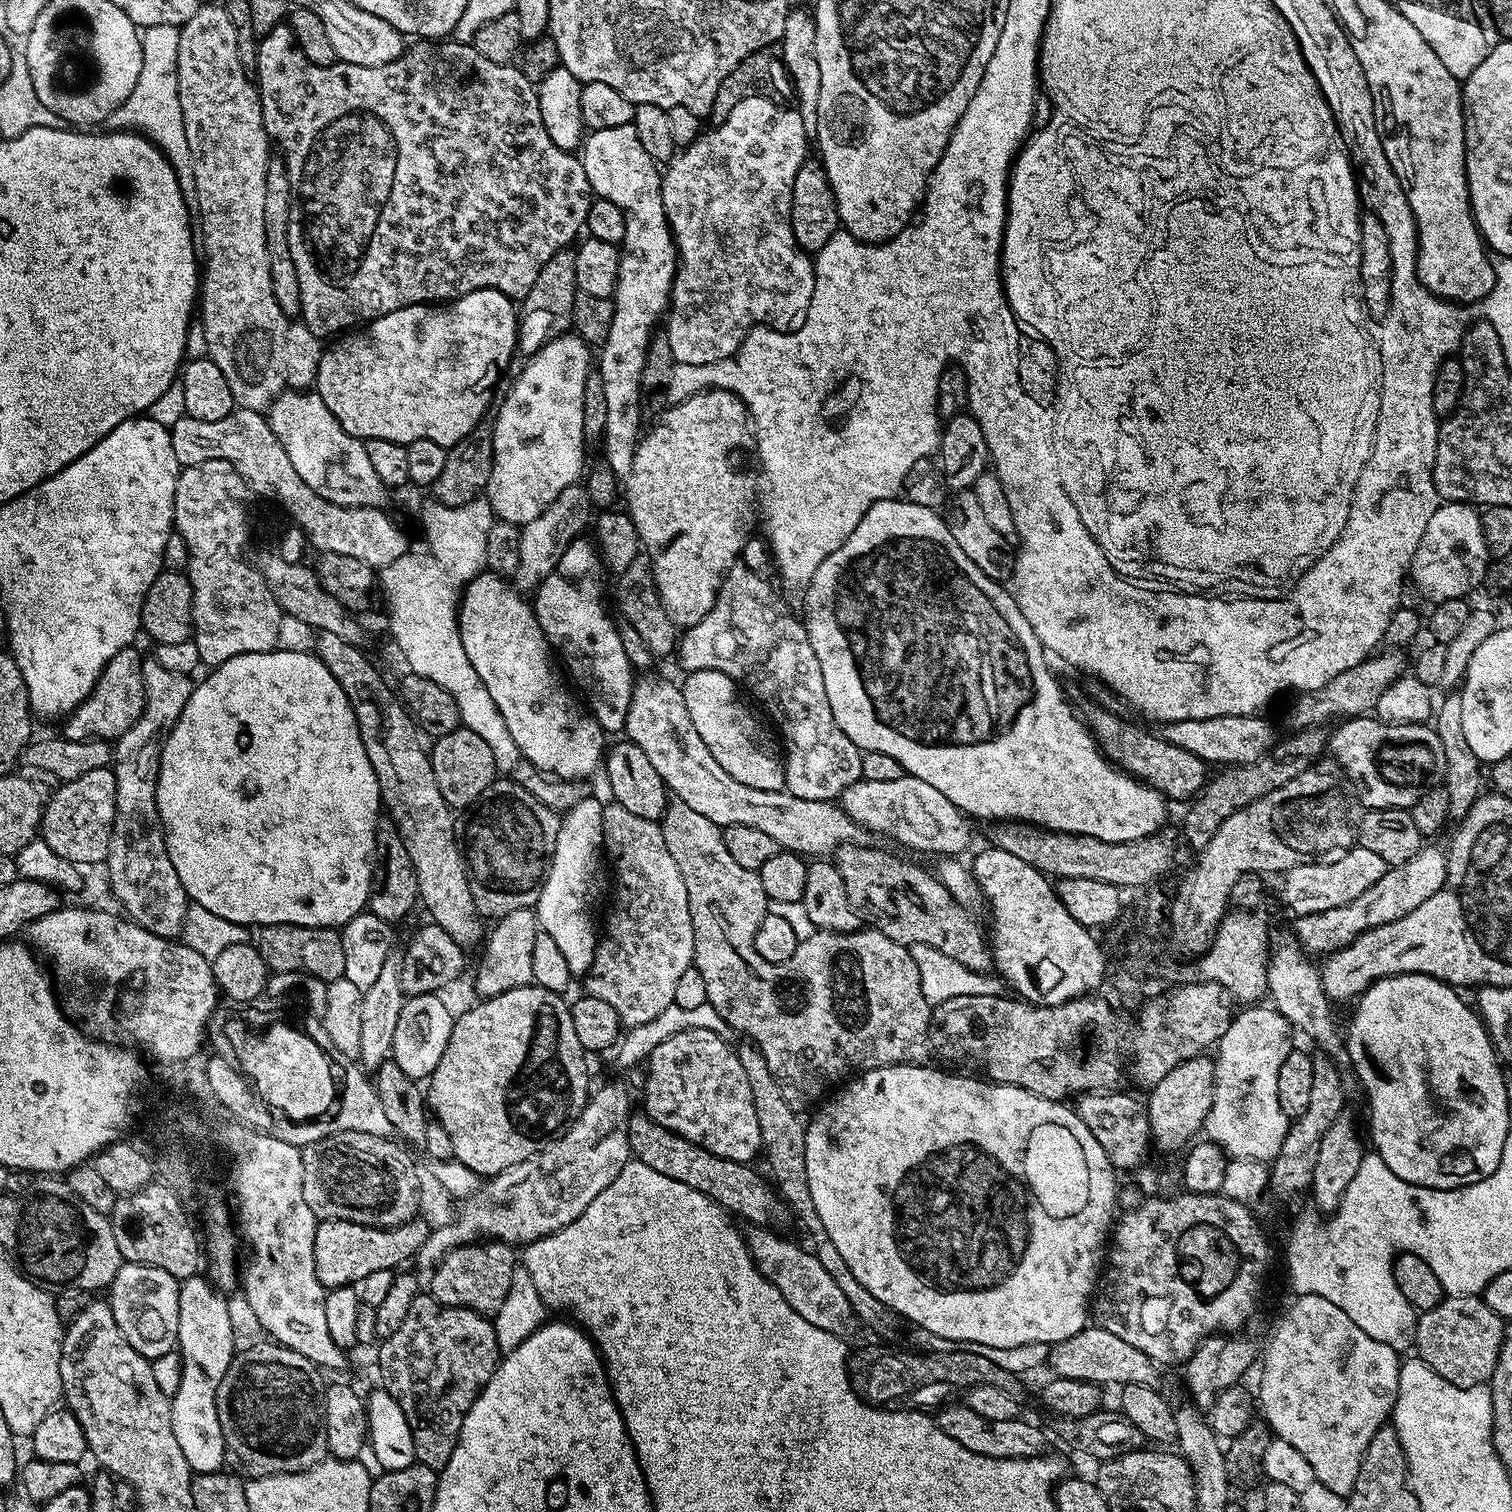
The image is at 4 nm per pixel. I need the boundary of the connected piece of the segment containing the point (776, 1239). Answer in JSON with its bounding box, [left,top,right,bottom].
[744,1225,858,1338]

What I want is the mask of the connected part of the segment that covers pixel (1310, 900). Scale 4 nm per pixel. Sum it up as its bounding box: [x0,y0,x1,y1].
[1282,846,1385,918]

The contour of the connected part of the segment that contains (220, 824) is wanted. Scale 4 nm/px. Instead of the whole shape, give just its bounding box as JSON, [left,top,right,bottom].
[156,650,382,930]

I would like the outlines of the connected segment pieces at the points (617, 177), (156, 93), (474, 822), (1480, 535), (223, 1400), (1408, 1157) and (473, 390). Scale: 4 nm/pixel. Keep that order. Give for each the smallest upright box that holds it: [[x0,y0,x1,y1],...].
[[582,126,678,478],[106,26,196,203],[458,778,561,918],[1411,502,1490,602],[218,1342,328,1478],[1346,972,1510,1188],[314,288,518,449]]

